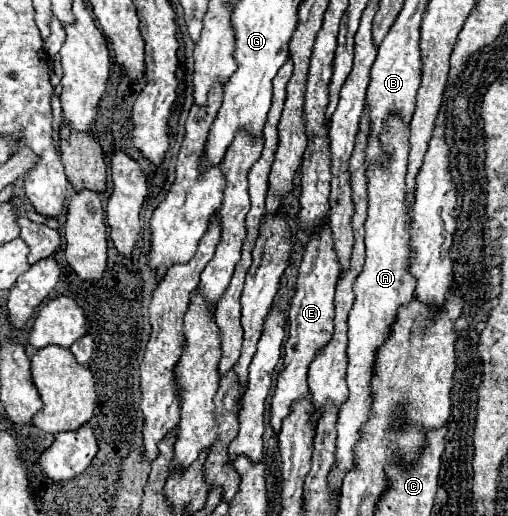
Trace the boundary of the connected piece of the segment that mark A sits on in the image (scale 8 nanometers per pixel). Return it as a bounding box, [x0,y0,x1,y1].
[328,116,416,500]

